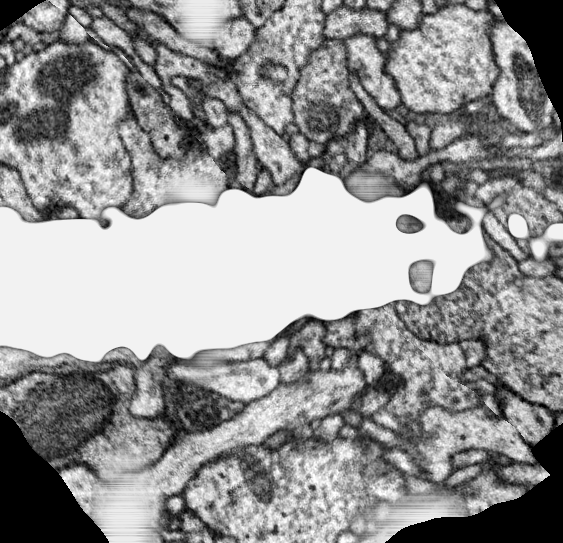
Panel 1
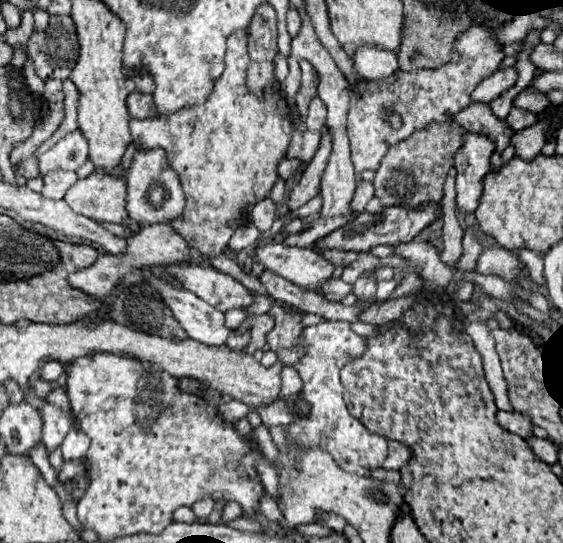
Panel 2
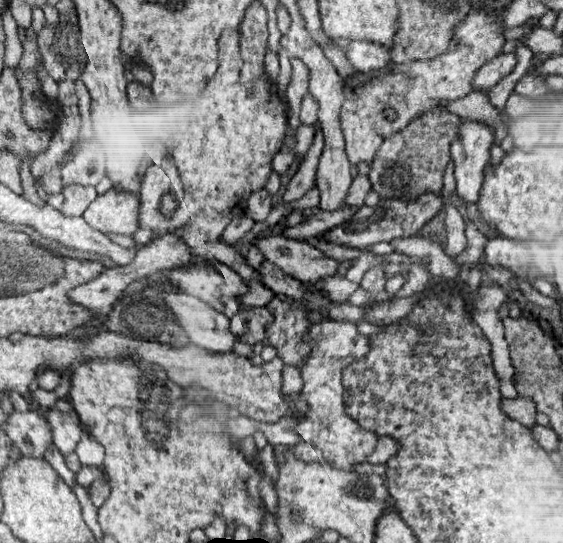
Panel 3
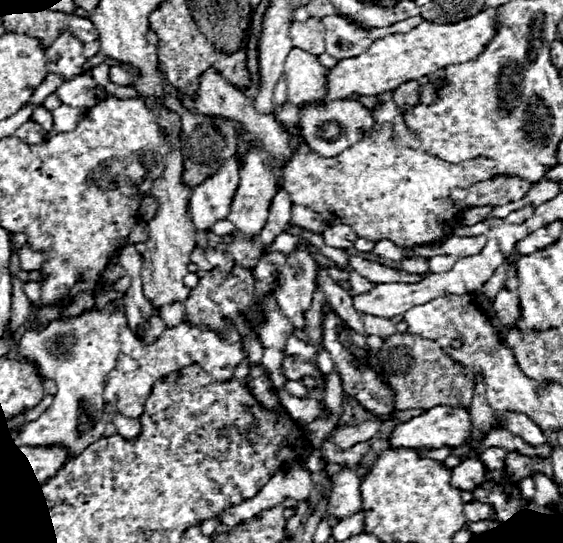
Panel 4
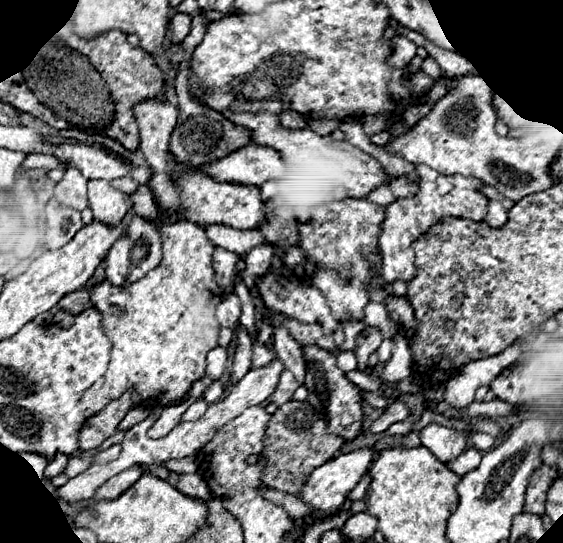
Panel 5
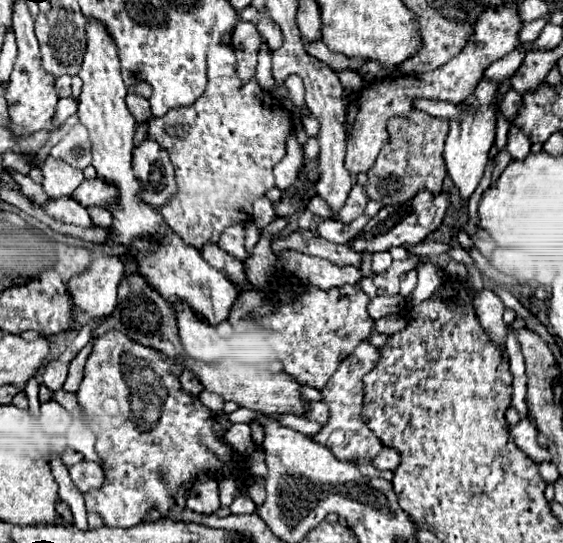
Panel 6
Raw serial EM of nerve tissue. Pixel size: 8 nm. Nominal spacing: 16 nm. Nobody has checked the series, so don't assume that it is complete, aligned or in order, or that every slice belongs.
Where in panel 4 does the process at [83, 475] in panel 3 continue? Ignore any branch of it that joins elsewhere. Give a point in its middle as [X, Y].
[44, 118]

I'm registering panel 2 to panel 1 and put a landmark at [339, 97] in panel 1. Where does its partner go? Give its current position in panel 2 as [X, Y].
[430, 177]

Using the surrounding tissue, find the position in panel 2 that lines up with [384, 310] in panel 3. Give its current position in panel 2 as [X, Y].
[375, 310]

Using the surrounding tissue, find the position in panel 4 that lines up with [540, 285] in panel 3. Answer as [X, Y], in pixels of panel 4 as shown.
[323, 531]

